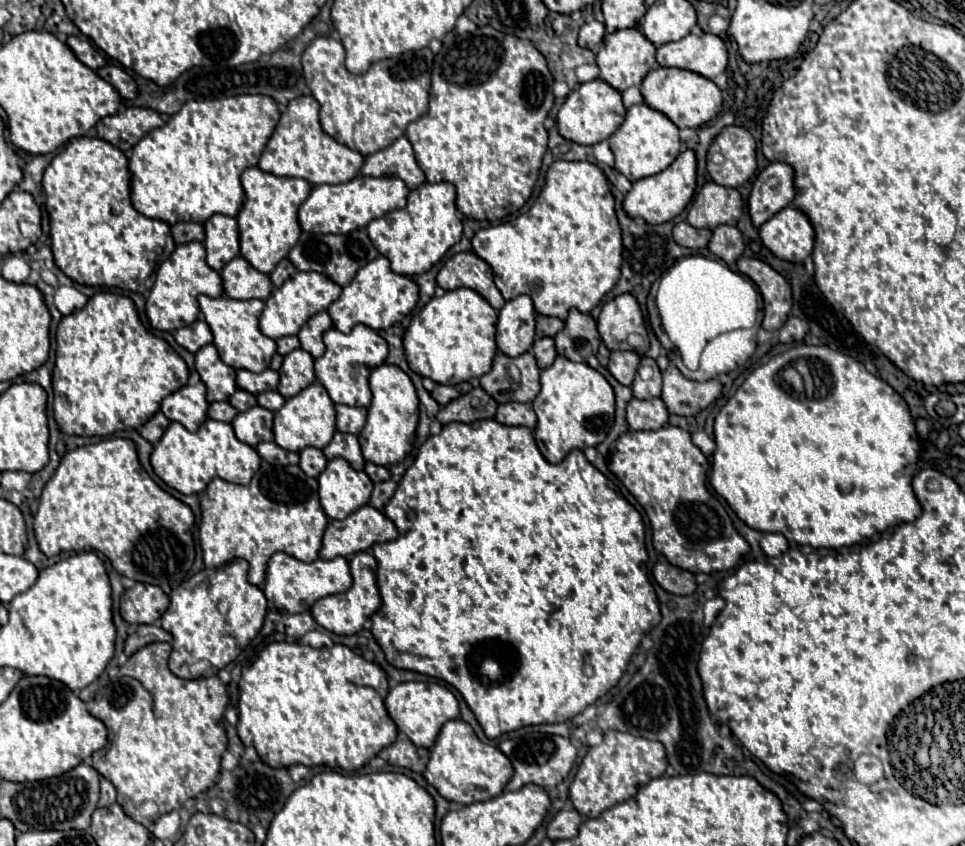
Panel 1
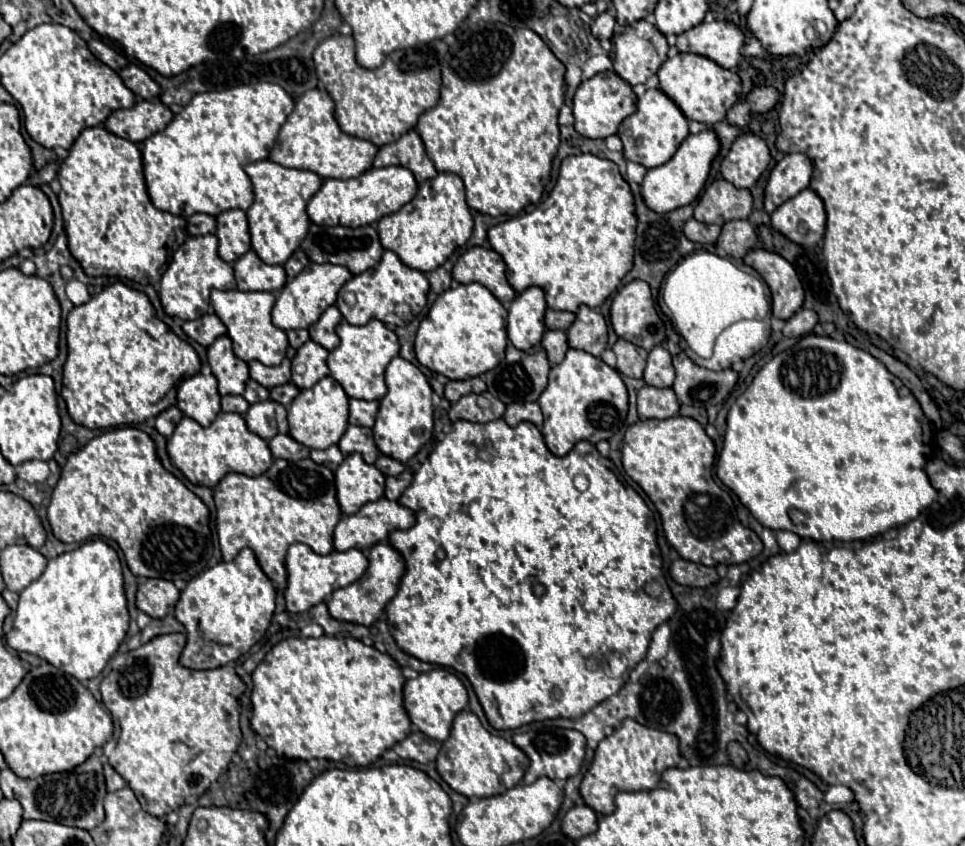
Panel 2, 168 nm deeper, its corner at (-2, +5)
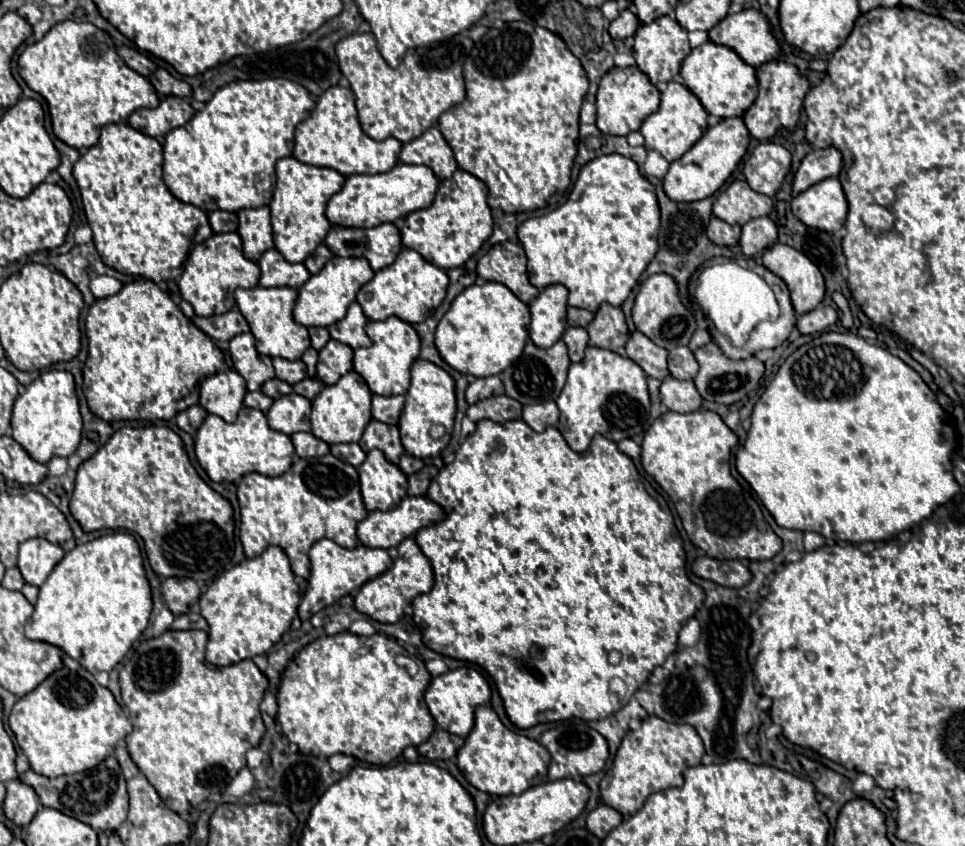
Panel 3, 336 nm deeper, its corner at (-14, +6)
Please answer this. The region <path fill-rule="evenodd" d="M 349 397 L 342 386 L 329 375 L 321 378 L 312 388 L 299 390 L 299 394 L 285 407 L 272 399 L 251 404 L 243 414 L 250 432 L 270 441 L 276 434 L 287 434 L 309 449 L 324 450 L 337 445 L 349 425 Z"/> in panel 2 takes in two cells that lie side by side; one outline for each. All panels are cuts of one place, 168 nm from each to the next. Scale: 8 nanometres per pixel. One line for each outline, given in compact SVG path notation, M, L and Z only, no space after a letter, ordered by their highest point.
M329 375L321 378L312 388L299 390L287 406L289 436L309 449L324 450L337 445L349 425L349 397L342 386Z
M272 399L251 404L243 414L250 432L270 441L276 434L289 435L287 407Z

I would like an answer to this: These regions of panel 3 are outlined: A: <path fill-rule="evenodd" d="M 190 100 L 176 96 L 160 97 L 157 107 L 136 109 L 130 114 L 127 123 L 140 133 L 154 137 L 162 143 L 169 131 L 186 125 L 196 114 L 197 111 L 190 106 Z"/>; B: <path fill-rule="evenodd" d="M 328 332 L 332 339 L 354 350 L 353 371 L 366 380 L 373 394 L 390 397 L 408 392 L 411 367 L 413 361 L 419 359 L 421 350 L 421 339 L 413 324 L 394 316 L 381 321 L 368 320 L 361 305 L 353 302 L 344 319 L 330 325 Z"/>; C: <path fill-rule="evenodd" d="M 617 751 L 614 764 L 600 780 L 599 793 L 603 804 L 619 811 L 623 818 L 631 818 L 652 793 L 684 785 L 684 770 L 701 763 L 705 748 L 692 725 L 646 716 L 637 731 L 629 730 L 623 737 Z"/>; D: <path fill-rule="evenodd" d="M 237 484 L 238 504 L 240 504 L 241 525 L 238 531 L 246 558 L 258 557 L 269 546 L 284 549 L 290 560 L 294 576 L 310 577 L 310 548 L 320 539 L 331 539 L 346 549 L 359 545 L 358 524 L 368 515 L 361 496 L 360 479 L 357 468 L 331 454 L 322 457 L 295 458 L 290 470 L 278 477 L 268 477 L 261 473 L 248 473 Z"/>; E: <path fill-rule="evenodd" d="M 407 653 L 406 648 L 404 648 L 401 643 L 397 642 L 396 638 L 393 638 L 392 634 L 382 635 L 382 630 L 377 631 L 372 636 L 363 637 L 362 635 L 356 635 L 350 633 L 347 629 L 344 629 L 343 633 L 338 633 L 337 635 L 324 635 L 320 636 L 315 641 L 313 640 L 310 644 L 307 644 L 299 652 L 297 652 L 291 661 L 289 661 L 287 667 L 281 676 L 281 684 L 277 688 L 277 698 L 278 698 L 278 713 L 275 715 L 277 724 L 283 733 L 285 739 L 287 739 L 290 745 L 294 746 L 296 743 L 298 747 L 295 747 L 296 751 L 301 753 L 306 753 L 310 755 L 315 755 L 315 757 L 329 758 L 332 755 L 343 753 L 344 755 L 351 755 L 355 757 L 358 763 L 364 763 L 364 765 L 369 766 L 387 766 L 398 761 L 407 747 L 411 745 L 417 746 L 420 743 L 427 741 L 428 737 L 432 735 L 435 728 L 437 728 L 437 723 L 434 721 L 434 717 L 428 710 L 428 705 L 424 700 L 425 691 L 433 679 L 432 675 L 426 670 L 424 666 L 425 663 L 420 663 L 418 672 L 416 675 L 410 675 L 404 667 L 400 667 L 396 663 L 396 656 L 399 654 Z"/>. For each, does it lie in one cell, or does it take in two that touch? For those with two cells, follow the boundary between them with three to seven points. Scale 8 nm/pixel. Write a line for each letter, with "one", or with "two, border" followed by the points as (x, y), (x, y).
A: one
B: two, border (369, 320), (364, 328), (371, 344), (354, 350)
C: one
D: one
E: one

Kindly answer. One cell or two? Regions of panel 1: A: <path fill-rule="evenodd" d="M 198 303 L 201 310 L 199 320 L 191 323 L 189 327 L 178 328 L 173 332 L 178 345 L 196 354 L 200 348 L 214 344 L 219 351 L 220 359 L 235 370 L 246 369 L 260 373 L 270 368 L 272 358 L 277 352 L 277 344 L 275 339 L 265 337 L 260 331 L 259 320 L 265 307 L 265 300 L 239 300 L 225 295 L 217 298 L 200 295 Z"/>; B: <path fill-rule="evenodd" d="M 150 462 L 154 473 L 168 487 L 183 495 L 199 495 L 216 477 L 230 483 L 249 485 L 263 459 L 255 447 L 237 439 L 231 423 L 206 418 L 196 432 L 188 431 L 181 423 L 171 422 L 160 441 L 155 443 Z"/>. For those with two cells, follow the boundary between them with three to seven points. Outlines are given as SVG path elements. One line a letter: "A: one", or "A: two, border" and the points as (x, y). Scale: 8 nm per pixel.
A: two, border (201, 316), (211, 331), (213, 343)
B: one

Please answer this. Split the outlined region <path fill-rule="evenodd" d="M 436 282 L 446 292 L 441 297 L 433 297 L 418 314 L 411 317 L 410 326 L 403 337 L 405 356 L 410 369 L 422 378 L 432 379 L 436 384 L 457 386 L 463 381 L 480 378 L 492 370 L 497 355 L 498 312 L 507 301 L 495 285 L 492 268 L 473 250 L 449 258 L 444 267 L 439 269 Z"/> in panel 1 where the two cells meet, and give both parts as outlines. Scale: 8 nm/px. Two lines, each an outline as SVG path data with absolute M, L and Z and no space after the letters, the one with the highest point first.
M473 250L449 258L444 267L439 269L436 282L444 290L468 287L477 291L496 312L507 303L495 285L492 268Z
M468 287L446 290L444 295L433 297L411 318L403 346L414 373L432 379L436 384L457 386L492 370L497 355L498 312L477 291Z

